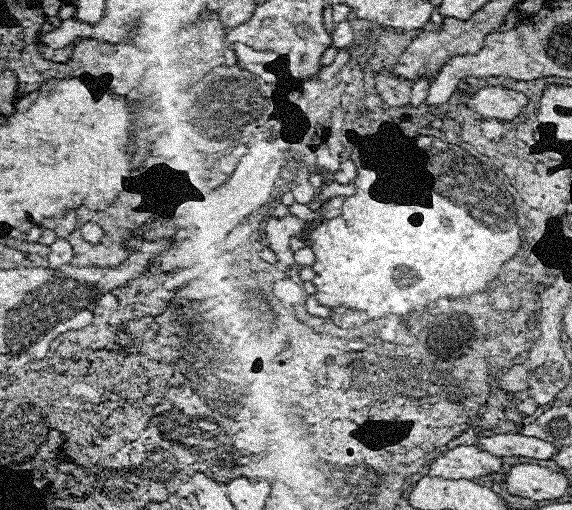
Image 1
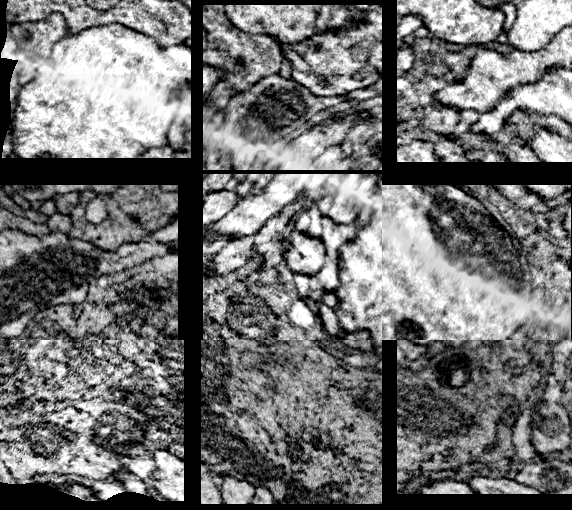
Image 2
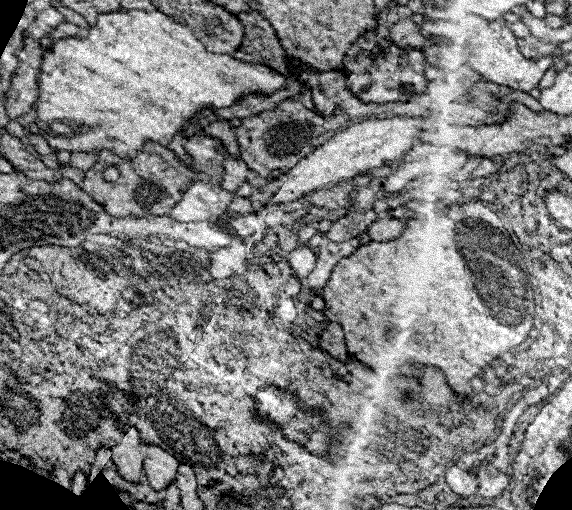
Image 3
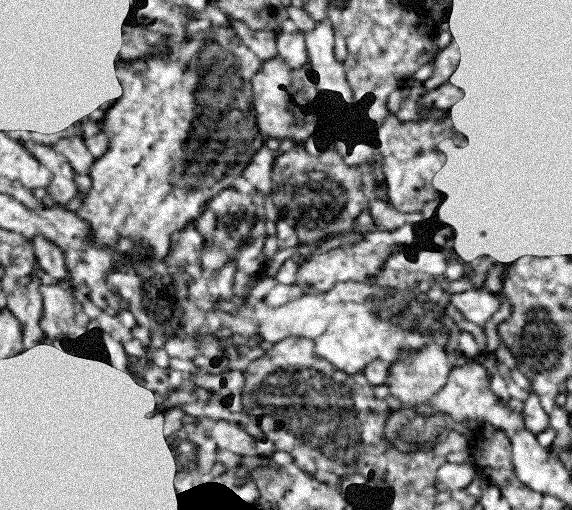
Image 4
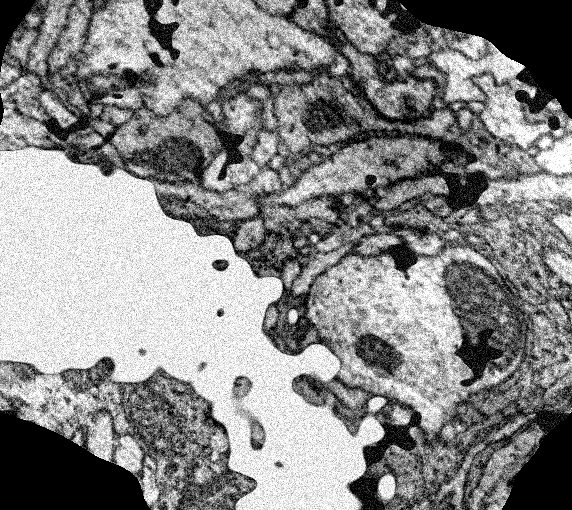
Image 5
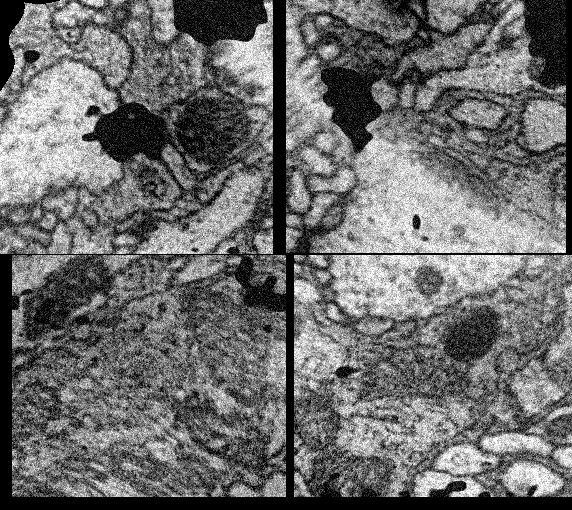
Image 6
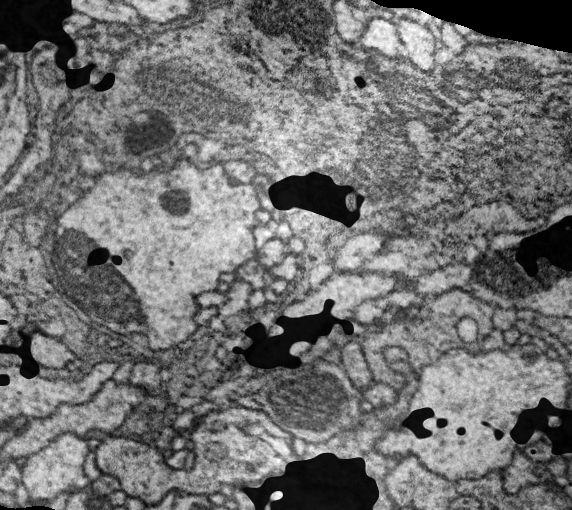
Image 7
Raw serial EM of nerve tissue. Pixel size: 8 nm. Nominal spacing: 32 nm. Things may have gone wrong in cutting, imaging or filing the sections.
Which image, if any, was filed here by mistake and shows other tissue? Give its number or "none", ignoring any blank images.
4

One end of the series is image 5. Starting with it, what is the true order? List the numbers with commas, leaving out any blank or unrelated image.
5, 3, 2, 7, 1, 6

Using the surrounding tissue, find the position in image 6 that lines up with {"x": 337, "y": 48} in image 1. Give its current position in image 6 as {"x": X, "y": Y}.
{"x": 319, "y": 59}

